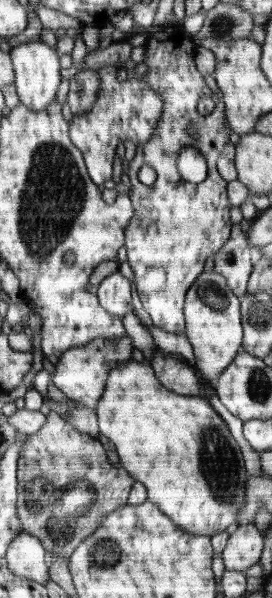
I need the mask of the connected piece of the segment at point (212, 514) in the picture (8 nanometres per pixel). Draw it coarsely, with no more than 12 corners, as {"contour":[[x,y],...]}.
{"contour":[[150,364],[109,371],[99,435],[190,535],[238,524],[240,446]]}

